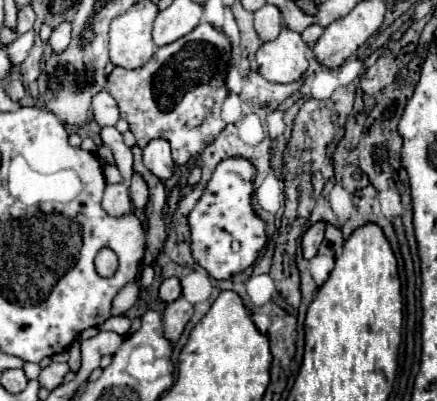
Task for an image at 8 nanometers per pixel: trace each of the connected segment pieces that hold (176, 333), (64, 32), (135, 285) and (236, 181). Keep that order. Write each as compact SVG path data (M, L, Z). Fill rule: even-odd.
M178 298L176 302L168 304L162 312L162 326L164 326L164 338L168 338L172 344L178 342L182 336L188 320L192 318L192 304L186 302L184 298Z
M62 22L62 24L52 32L48 44L52 46L54 54L64 52L64 48L68 48L68 44L70 44L70 22Z
M141 277L136 278L124 286L112 301L111 316L119 316L125 314L138 299Z
M244 158L222 160L198 200L198 214L194 212L194 216L202 222L202 230L198 230L202 232L202 242L194 242L192 258L216 280L226 280L252 266L266 244L266 226L252 210L254 174L256 168Z

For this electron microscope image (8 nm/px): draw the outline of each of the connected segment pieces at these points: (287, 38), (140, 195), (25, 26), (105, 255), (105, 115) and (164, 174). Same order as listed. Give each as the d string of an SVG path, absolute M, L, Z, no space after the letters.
M282 24L278 38L260 44L256 52L256 64L260 76L268 82L294 82L308 68L308 46L298 32Z
M134 174L132 180L130 180L130 202L134 208L144 208L146 202L148 202L148 186L144 182L142 176Z
M24 6L18 14L18 32L28 32L34 24L34 18L36 18L36 14L34 14L32 6Z
M103 248L95 258L95 267L100 276L108 278L118 267L117 256L109 248Z
M98 92L94 98L92 98L92 114L94 114L94 120L104 128L104 126L114 126L120 118L118 114L118 106L116 106L116 100L106 92Z
M152 140L144 148L144 166L158 176L160 180L168 180L174 172L174 160L170 154L170 144L166 140Z

